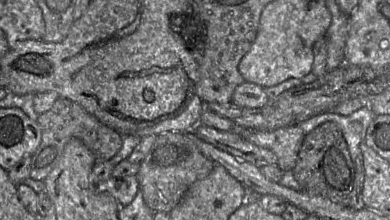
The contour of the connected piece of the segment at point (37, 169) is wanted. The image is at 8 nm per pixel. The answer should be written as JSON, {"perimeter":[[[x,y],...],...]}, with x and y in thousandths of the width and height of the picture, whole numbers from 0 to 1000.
{"perimeter":[[[149,445],[136,482],[103,518],[92,545],[105,595],[105,645],[90,695],[77,714],[74,809],[113,823],[151,736],[167,659],[187,627],[208,636],[241,700],[246,741],[285,727],[313,664],[315,618],[295,591],[264,568],[244,532],[223,514],[203,477]]]}

